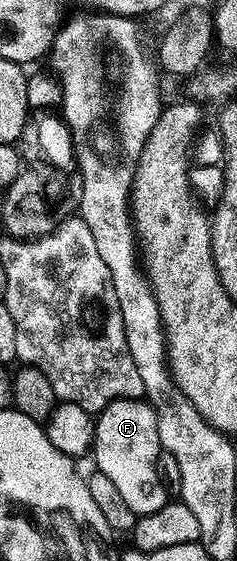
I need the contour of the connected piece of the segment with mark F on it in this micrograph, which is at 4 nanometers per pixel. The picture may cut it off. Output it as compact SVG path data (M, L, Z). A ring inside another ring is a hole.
M122 397L108 403L102 412L97 414L94 422L94 447L92 458L97 472L108 475L120 491L124 503L132 507L135 515L160 511L168 504L168 494L160 475L156 471L156 459L162 454L160 431L156 411L149 401L137 397Z

